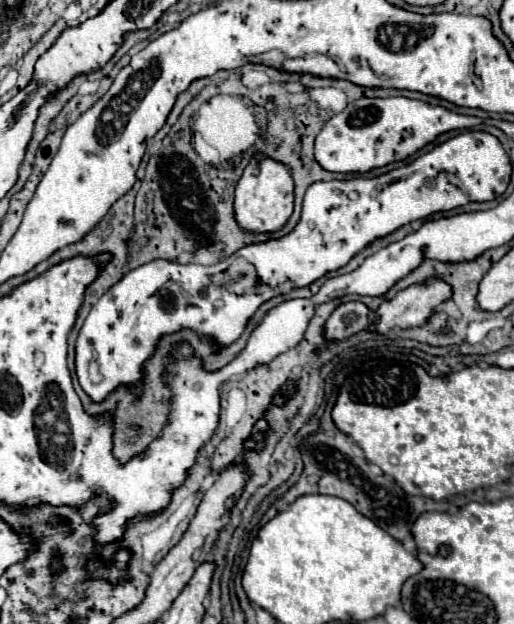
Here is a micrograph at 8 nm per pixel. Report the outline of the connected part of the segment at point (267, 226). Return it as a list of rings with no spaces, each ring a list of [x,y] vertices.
[[[256,156],[254,162],[244,170],[240,182],[236,184],[236,198],[234,198],[234,216],[242,230],[252,234],[268,234],[278,232],[286,226],[288,218],[292,216],[294,208],[294,182],[290,178],[290,170],[280,162],[270,158]]]

